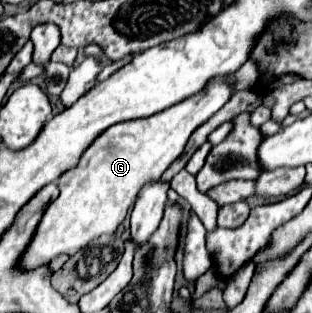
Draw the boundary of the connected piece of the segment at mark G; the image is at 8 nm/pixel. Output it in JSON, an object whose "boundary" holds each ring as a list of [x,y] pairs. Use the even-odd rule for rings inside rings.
{"boundary":[[[215,76],[213,80],[209,80],[209,84],[197,92],[191,98],[181,100],[179,104],[167,108],[165,112],[157,112],[149,118],[139,118],[139,120],[129,120],[129,122],[119,122],[111,128],[107,128],[81,156],[79,166],[65,172],[57,184],[59,184],[59,198],[47,206],[37,232],[29,244],[29,248],[25,250],[25,254],[21,256],[21,266],[23,268],[37,268],[41,264],[49,264],[55,256],[59,254],[69,254],[73,256],[75,252],[79,252],[85,244],[89,244],[91,240],[103,236],[103,234],[113,234],[117,230],[117,226],[125,220],[129,206],[135,204],[137,192],[151,180],[159,180],[161,174],[169,168],[169,164],[179,158],[179,154],[183,152],[189,136],[201,126],[205,124],[219,108],[225,106],[225,102],[229,102],[229,98],[233,96],[235,90],[235,78],[233,76]]]}

